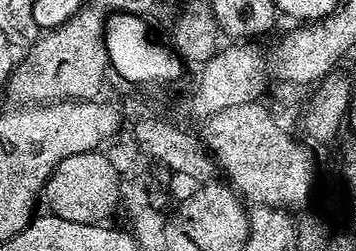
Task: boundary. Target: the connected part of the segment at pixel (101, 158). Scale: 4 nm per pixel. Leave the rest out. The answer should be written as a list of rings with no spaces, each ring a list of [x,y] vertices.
[[[105,151],[81,152],[61,160],[46,179],[44,200],[51,213],[68,222],[101,224],[109,221],[114,211],[119,211],[123,177],[118,168],[105,156]]]

